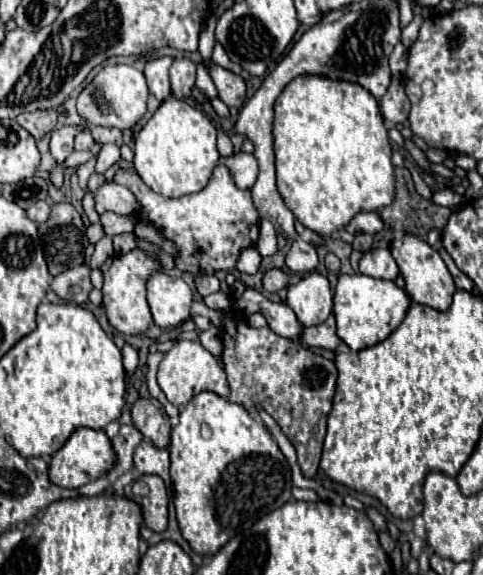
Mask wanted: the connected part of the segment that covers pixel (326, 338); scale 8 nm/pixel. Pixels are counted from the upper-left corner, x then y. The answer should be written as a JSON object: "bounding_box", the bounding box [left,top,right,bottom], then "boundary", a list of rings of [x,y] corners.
{"bounding_box":[300,316,342,350],"boundary":[[[330,316],[324,324],[304,328],[304,334],[300,334],[300,344],[306,346],[306,348],[318,346],[318,348],[336,350],[340,342],[342,342],[342,340],[336,336],[336,322],[334,322],[334,316]]]}

